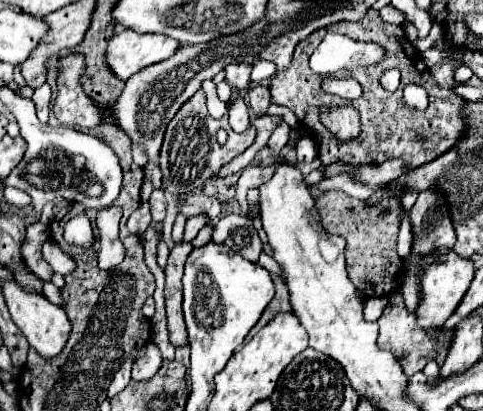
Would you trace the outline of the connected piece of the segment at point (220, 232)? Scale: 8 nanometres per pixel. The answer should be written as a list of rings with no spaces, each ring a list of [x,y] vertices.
[[[228,214],[220,218],[218,224],[214,226],[212,242],[226,244],[228,248],[232,248],[234,252],[238,252],[250,262],[258,262],[258,256],[262,250],[258,232],[254,230],[250,218],[242,214]]]

